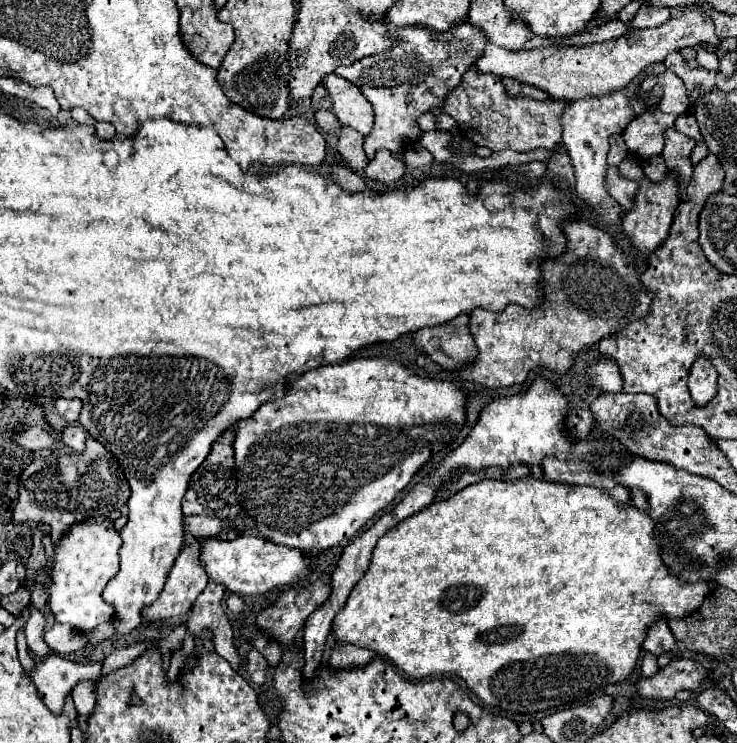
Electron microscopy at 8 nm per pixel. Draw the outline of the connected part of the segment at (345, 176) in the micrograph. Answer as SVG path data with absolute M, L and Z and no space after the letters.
M340 163L332 165L330 169L330 175L338 181L338 185L346 191L352 191L352 193L358 193L358 191L370 191L368 185L364 183L364 179L360 179L356 173L352 173L348 167L342 167Z

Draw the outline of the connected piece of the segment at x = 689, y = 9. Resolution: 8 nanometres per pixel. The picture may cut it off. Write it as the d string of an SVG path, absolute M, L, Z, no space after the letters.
M690 3L684 5L684 11L680 11L676 17L668 19L656 29L630 29L622 37L604 41L604 43L592 43L584 47L536 47L530 51L508 51L502 47L496 47L492 43L486 45L484 57L476 61L476 69L494 73L498 77L512 77L516 81L530 83L542 91L546 91L556 101L568 101L568 99L582 99L590 95L604 95L608 91L616 91L626 87L636 75L640 75L650 63L664 61L664 57L672 51L694 47L698 43L714 43L718 45L720 39L714 33L714 21L704 13L702 3Z

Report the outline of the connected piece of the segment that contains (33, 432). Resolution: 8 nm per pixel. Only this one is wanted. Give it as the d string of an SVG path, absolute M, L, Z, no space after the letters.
M24 427L22 431L18 431L14 435L14 441L16 441L16 445L20 445L22 449L28 449L28 451L48 449L54 443L52 437L40 427Z

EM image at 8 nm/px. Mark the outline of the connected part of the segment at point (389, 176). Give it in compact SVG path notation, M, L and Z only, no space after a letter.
M388 149L376 153L376 157L368 163L366 167L366 177L376 179L380 183L386 185L394 185L406 171L406 161L404 161L404 153L402 155L394 155Z

